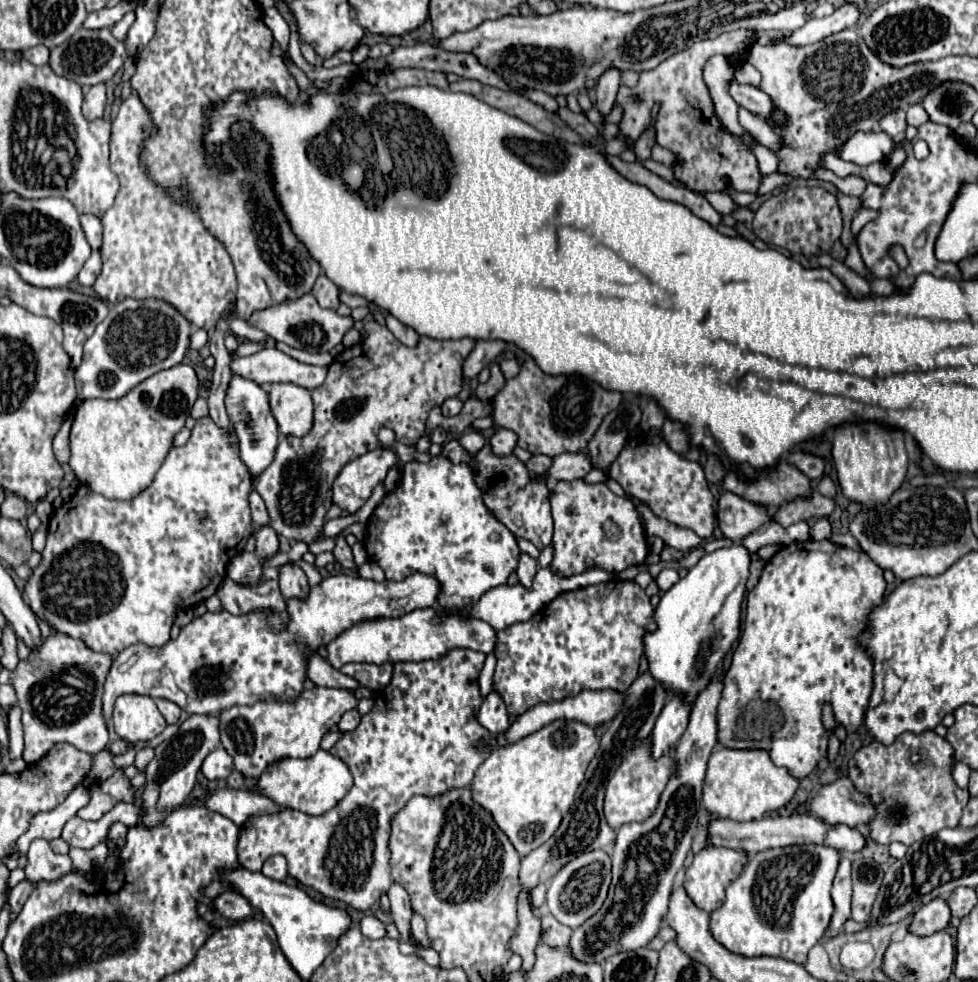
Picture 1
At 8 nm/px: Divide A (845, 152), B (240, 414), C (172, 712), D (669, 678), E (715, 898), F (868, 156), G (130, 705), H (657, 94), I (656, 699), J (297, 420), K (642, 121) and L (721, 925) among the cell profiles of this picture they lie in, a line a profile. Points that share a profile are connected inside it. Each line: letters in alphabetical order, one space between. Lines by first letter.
A F
B
C
D
E
G
H K
I
J
L

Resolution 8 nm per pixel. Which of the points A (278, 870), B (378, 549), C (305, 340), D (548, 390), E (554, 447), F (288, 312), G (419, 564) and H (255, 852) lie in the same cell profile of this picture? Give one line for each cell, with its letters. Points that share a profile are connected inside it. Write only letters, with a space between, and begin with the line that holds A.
A
B G
C F
D E
H

